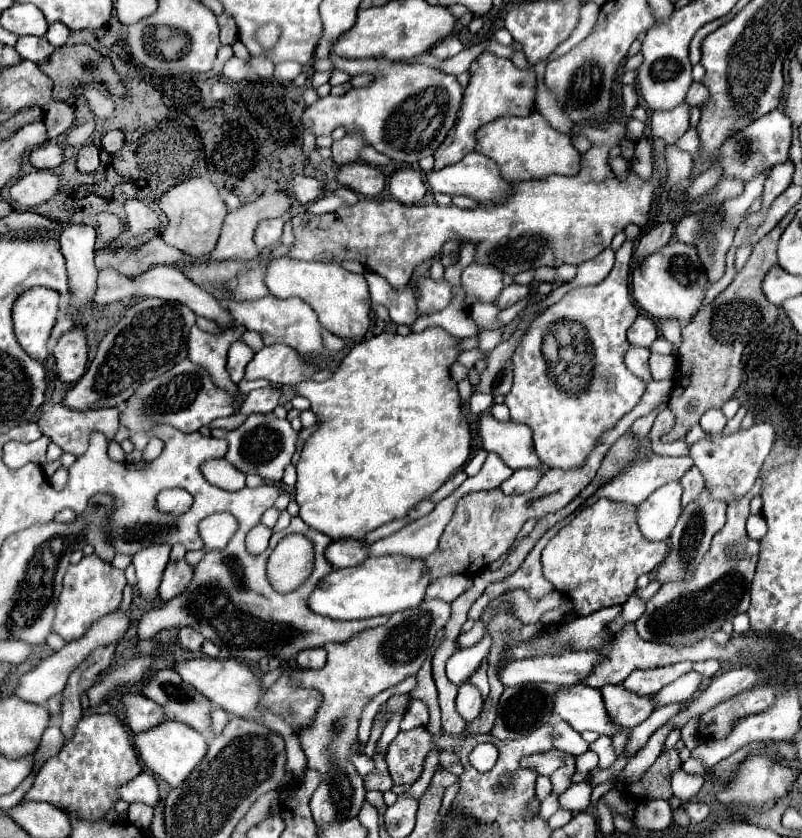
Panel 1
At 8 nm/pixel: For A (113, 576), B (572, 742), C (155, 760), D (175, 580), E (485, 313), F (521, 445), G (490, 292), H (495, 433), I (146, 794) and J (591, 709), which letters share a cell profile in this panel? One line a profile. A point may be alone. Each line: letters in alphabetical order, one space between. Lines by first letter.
A
B
C
D
E
F H
G
I
J

